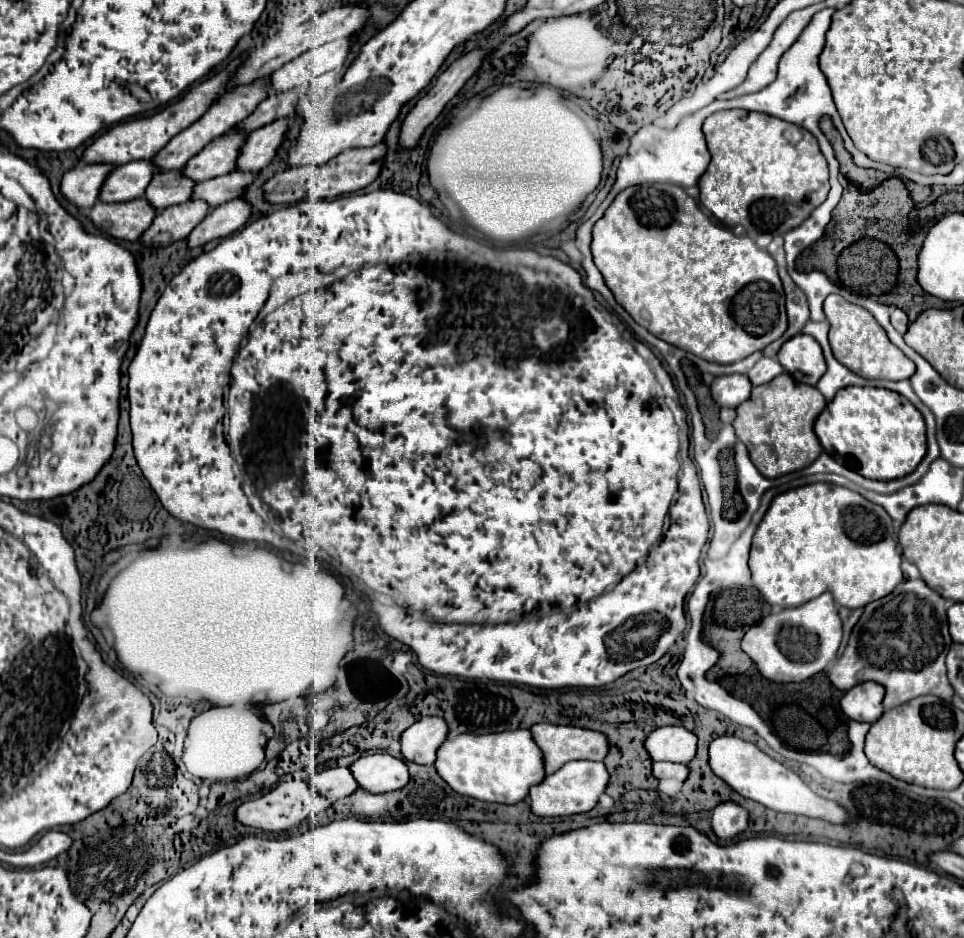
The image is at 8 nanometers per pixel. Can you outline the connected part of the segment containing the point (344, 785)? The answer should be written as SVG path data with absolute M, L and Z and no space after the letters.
M328 768L314 774L310 778L310 786L318 796L324 796L328 800L338 800L350 796L358 788L358 782L354 780L348 768Z

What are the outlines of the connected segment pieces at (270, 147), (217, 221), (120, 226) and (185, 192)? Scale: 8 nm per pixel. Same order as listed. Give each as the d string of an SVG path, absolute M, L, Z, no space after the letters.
M280 118L272 124L266 124L254 132L250 132L246 142L242 144L242 152L238 154L234 172L262 170L276 154L276 148L282 144L286 130L288 130L288 118Z
M236 198L226 204L220 204L212 212L208 212L208 218L204 218L188 236L188 248L204 246L210 240L226 238L232 232L240 230L250 216L250 206Z
M138 198L122 204L96 202L88 216L100 232L116 240L134 242L152 224L156 210L144 198Z
M180 170L174 172L164 172L152 178L152 182L148 184L144 198L156 208L156 210L164 210L168 206L174 204L182 204L186 200L190 200L194 182L184 178L182 174L178 174Z

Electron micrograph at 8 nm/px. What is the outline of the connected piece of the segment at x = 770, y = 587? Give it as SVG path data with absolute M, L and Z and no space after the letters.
M816 482L778 494L772 500L754 534L748 566L752 570L752 584L768 604L790 608L830 592L838 606L862 608L890 594L890 590L904 580L900 562L902 558L896 550L896 540L892 538L892 518L886 514L886 510L882 510L882 506L848 488Z

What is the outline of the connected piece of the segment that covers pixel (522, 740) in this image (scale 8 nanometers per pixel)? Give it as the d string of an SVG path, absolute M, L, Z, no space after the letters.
M514 730L514 732L498 732L498 734L460 734L454 740L446 740L438 750L436 770L444 782L450 784L452 790L464 796L472 796L484 802L498 804L516 804L518 798L526 798L530 786L540 784L544 780L544 760L542 750L538 750L536 742L530 736L530 730Z

